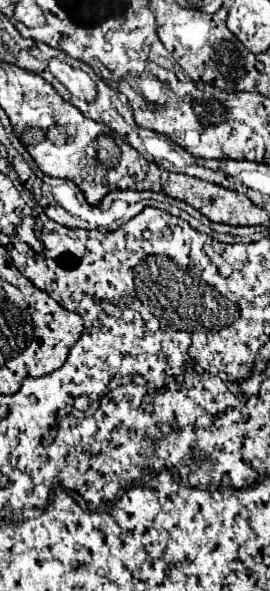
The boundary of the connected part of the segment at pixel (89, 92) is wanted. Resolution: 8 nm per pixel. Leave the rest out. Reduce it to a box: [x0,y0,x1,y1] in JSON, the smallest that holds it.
[49,59,95,101]

